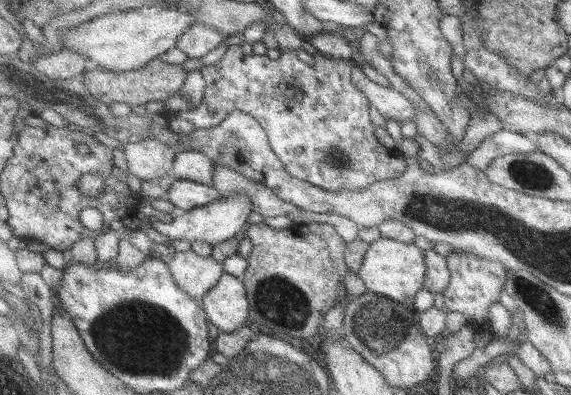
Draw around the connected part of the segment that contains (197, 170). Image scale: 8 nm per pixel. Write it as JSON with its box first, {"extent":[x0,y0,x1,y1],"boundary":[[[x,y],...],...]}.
{"extent":[171,150,215,185],"boundary":[[[196,150],[180,151],[176,156],[171,174],[176,179],[202,182],[213,185],[215,175],[215,161],[207,154]]]}

